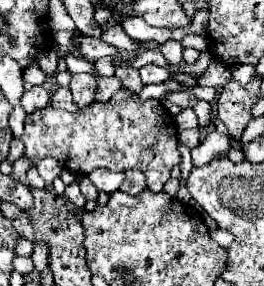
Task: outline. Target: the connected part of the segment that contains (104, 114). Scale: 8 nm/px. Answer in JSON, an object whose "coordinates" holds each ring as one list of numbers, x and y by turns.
{"coordinates":[[121,89,107,103,93,103,77,113,53,107,31,113,25,119,21,141,25,143,25,155,33,163,43,157,53,157,63,169,73,173,87,175,99,167,111,171,139,169,147,177,147,187,155,193,163,189,173,165,181,163,175,117,169,115,161,101,139,101,139,97,127,89]]}

